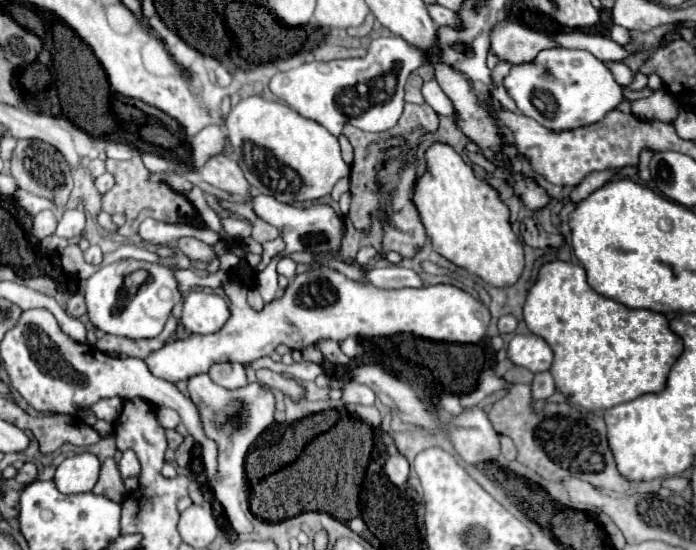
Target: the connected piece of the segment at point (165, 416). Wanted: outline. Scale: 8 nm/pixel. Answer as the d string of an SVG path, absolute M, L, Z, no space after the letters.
M158 407L156 409L156 417L158 417L158 423L164 429L176 429L176 425L180 423L178 413L174 409L168 409L168 407Z

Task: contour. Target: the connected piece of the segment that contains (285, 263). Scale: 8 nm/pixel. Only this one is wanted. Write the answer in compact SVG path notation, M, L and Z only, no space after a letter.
M282 257L278 261L278 265L276 265L276 271L278 271L278 275L294 279L296 277L296 263L292 259L288 259L288 257Z

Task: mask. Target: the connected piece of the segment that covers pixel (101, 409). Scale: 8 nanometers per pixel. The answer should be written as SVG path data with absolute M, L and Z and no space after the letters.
M110 397L110 399L100 399L92 405L92 413L96 415L96 419L104 419L108 423L116 423L120 411L122 411L124 399L120 397Z

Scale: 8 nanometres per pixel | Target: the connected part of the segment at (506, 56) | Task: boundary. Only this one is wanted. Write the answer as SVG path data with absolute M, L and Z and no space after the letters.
M500 21L500 25L492 31L490 53L510 63L532 61L532 57L536 57L536 53L546 47L556 47L556 43L546 35L512 21Z

